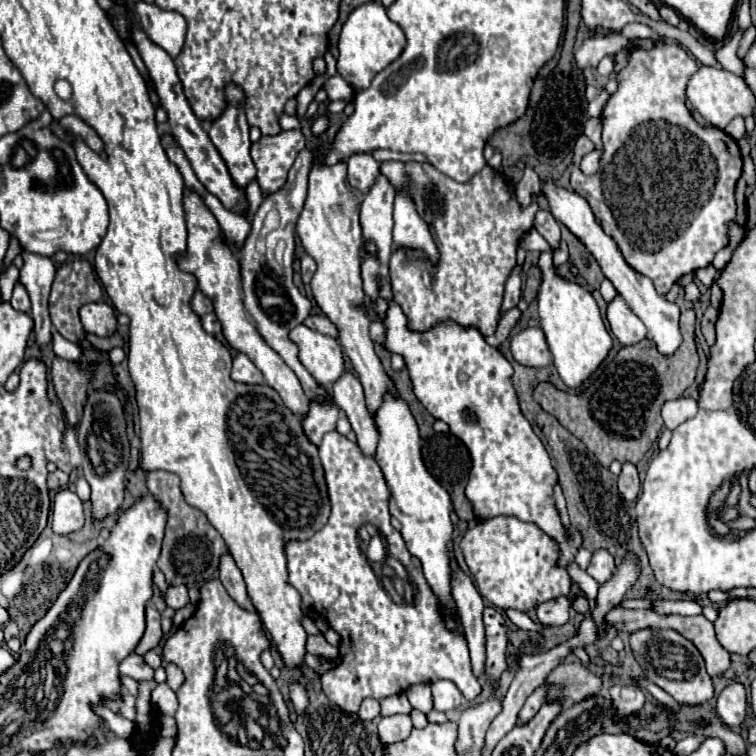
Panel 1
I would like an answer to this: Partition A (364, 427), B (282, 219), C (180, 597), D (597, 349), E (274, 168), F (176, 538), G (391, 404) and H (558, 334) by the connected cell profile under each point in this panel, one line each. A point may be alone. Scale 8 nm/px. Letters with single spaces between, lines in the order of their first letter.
A
B
C
D H
E
F
G

